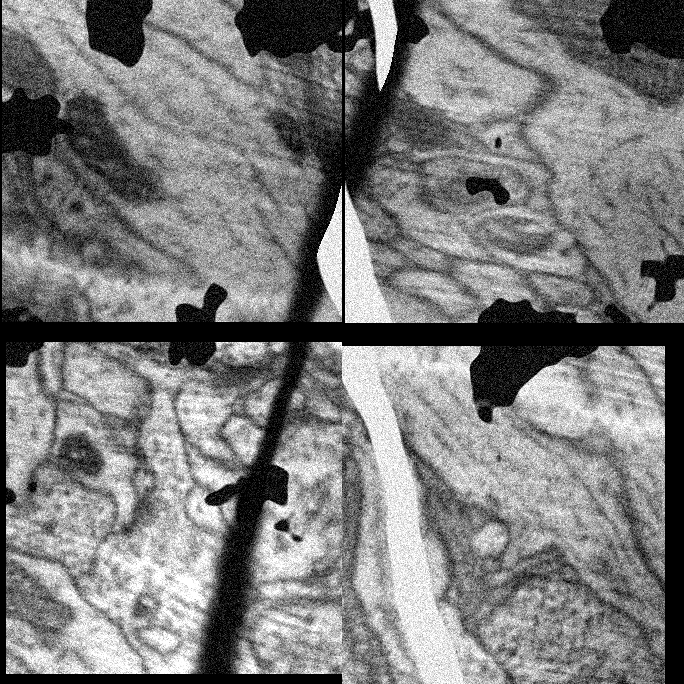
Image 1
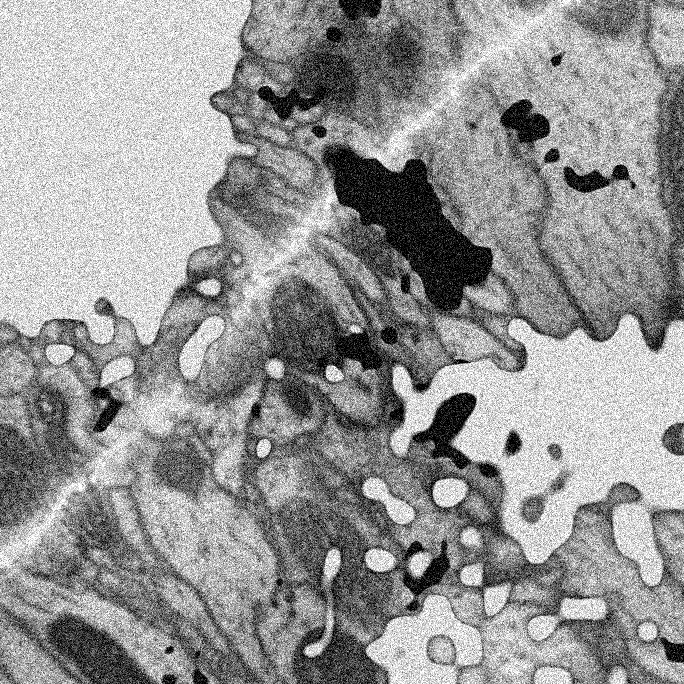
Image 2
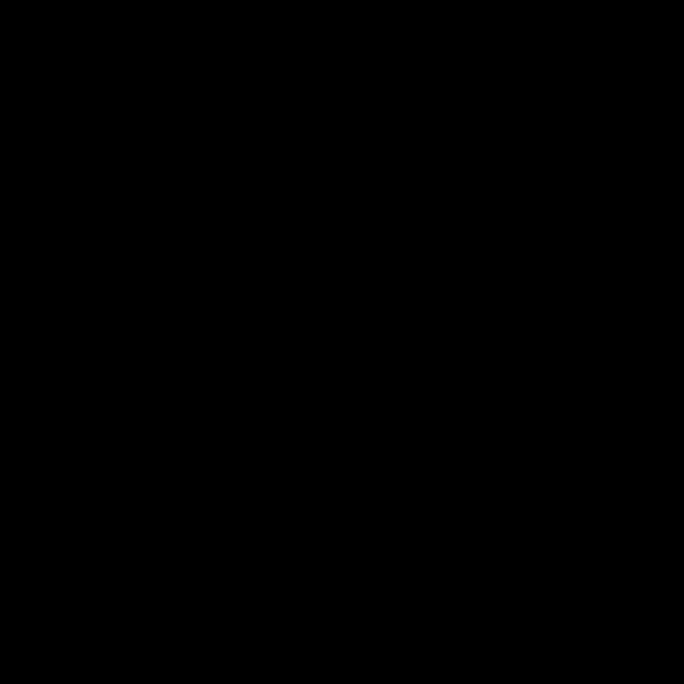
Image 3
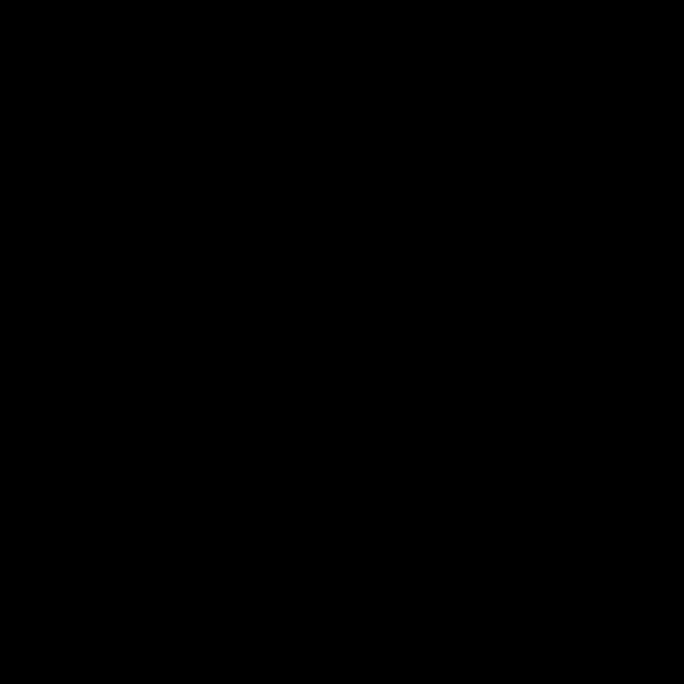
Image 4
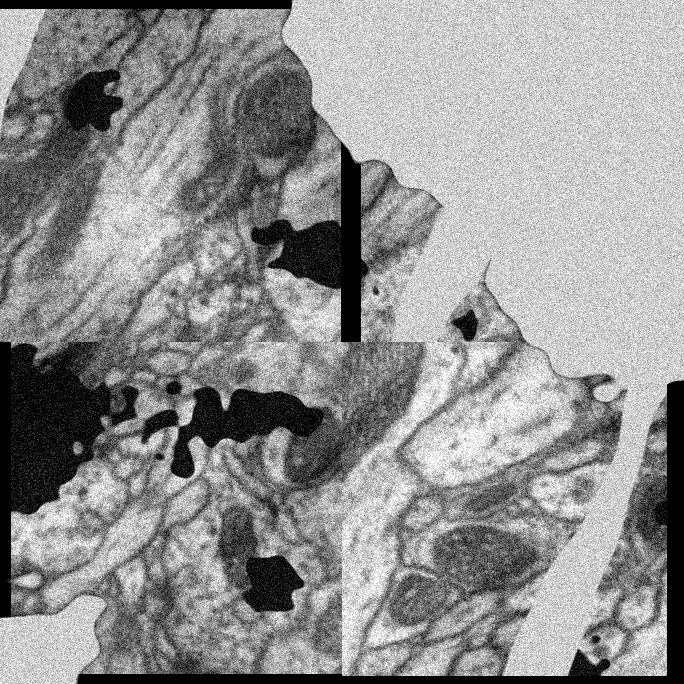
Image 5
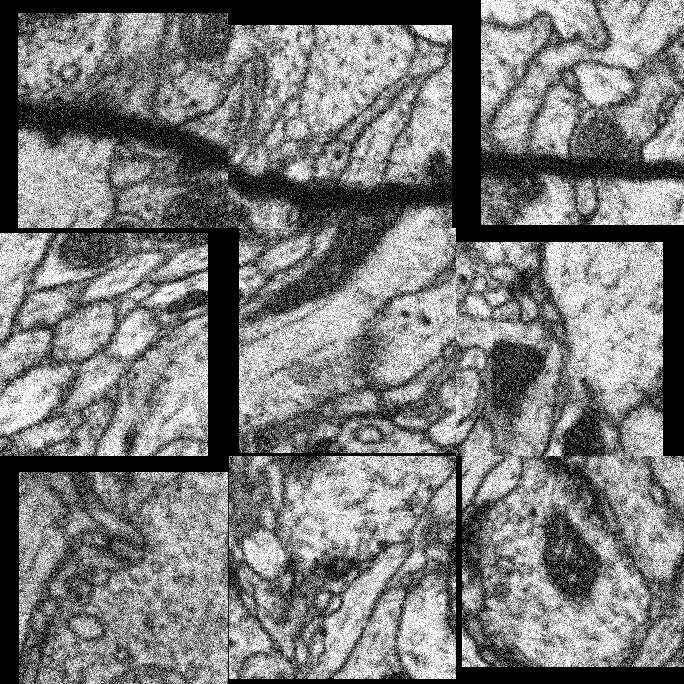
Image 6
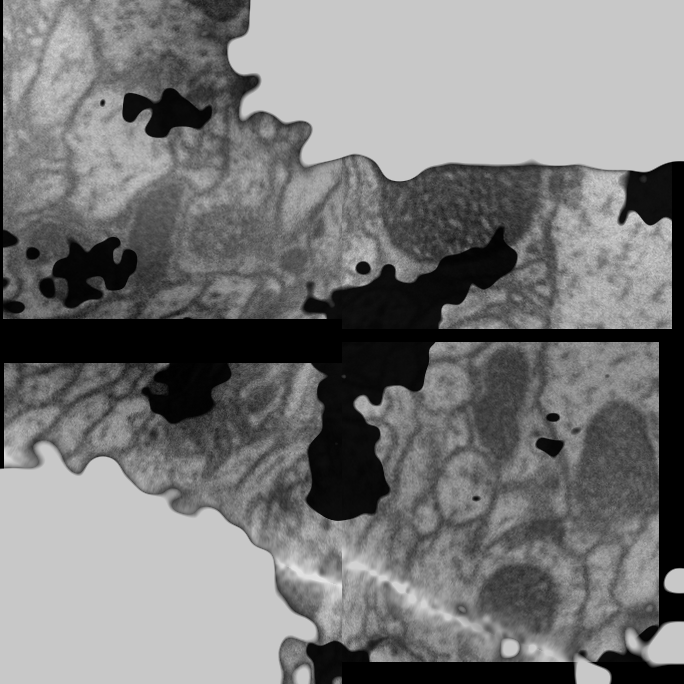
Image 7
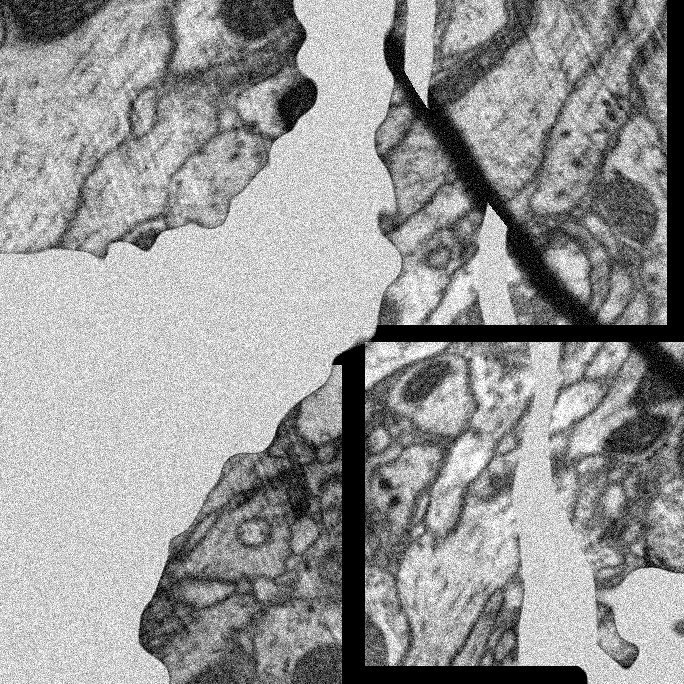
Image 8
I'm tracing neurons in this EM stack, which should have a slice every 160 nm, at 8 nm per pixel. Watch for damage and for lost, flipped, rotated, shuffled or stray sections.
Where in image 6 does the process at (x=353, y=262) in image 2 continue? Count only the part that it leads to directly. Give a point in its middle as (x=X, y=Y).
(x=136, y=331)

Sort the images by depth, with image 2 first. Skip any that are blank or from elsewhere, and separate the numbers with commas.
2, 8, 1, 5, 6, 7

